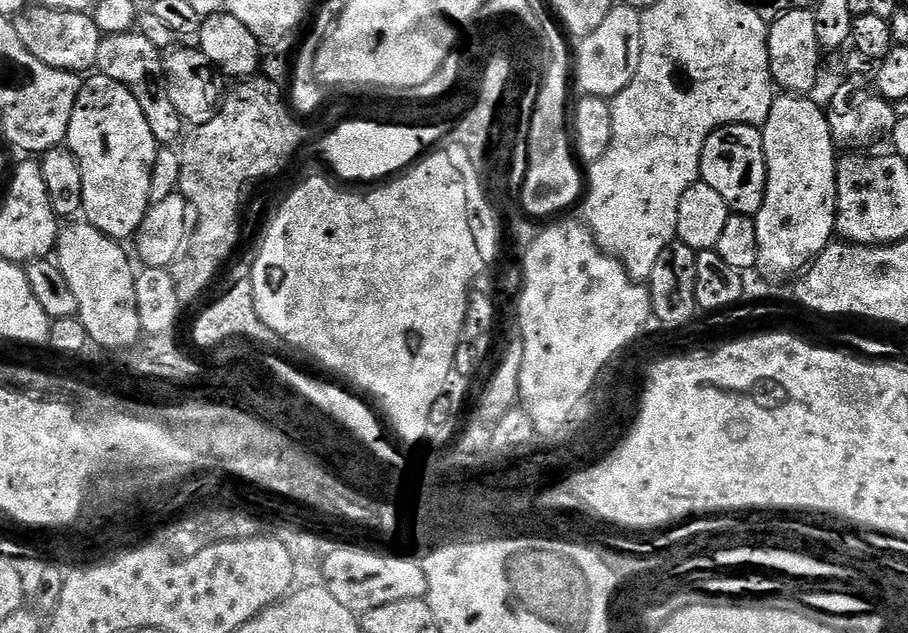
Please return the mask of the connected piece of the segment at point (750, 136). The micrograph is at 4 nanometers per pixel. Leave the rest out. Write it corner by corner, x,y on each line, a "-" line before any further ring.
727,124
714,130
714,134
710,134
710,138
706,138
702,146
700,180
716,193
722,194
729,213
755,218
764,201
766,190
763,131
749,124

